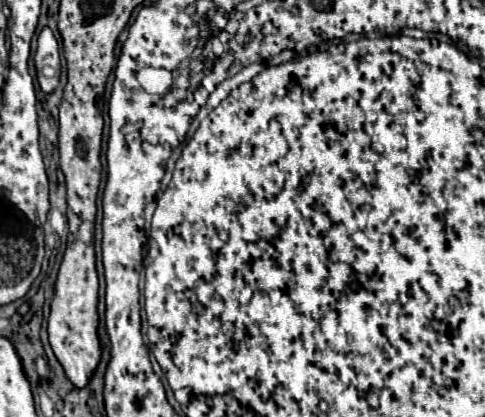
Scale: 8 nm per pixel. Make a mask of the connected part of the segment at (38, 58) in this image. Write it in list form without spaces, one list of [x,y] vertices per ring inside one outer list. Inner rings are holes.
[[[44,27],[38,35],[34,65],[40,89],[44,93],[52,93],[60,81],[60,53],[58,53],[58,41],[52,35],[50,27]]]

